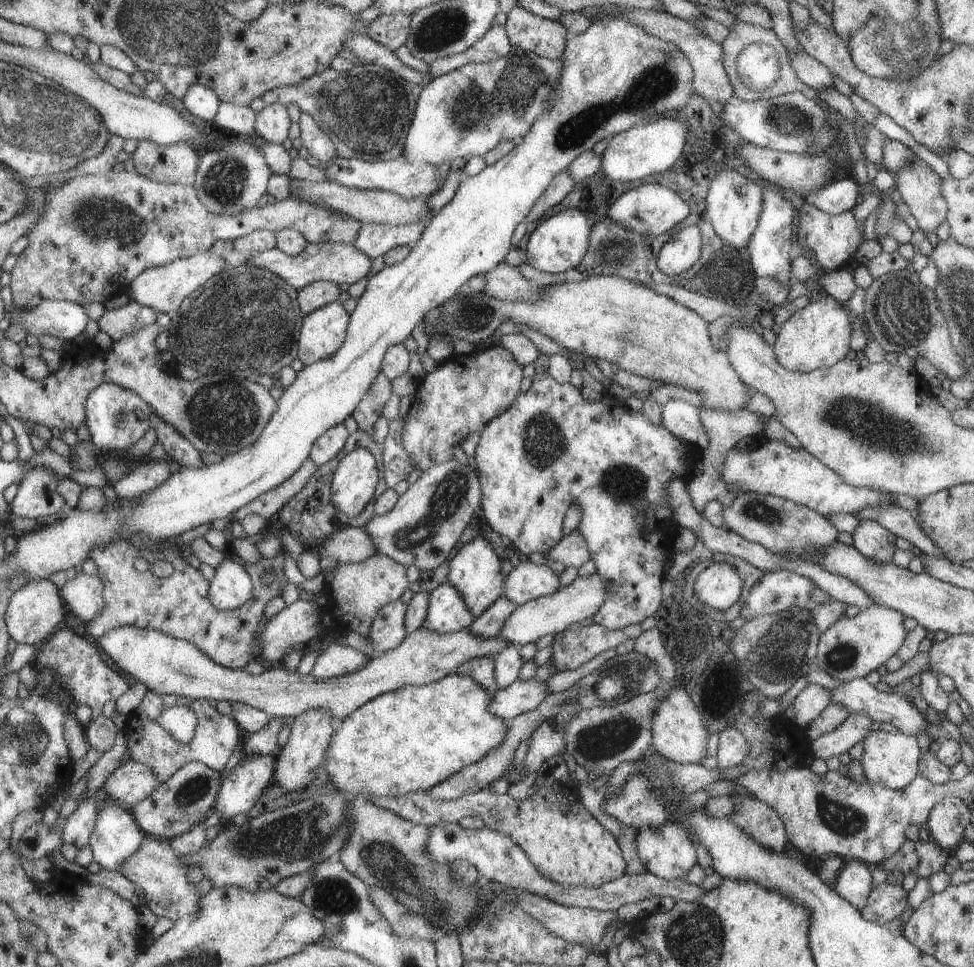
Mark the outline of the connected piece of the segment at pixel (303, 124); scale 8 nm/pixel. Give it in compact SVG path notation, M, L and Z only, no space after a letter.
M302 113L298 124L301 129L299 139L303 147L308 150L310 159L314 159L319 165L337 157L334 142L319 128L312 115Z

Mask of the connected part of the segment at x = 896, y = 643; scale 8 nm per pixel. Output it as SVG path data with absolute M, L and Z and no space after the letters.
M877 604L862 609L854 618L843 616L819 637L814 662L819 670L842 683L866 677L902 646L907 636L902 622L904 615L900 611Z

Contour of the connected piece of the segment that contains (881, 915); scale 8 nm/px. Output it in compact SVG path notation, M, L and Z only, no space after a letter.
M886 882L874 886L868 903L861 911L862 917L871 922L888 925L896 918L900 918L908 904L908 892L902 885L893 886Z

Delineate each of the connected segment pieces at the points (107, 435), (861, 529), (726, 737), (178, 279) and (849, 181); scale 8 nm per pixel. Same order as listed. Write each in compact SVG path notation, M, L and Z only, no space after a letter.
M107 383L100 386L88 400L88 423L93 444L101 451L112 454L124 454L132 446L145 437L152 426L153 408L136 392L119 386L117 383Z
M862 521L853 533L853 546L874 563L890 563L896 552L896 536L875 521Z
M730 724L719 734L716 757L720 768L741 765L751 752L751 745L745 735L734 724Z
M205 251L187 258L180 258L174 260L171 264L163 265L160 267L151 267L146 269L134 280L129 286L129 293L131 298L137 304L144 307L154 309L156 312L166 313L172 316L174 313L181 309L182 302L185 301L190 294L193 294L194 290L201 288L210 278L213 278L216 274L221 273L227 267L224 258L213 254L210 251Z
M842 177L824 186L818 192L810 192L804 198L805 203L828 215L838 215L851 211L858 200L857 182L853 177Z

